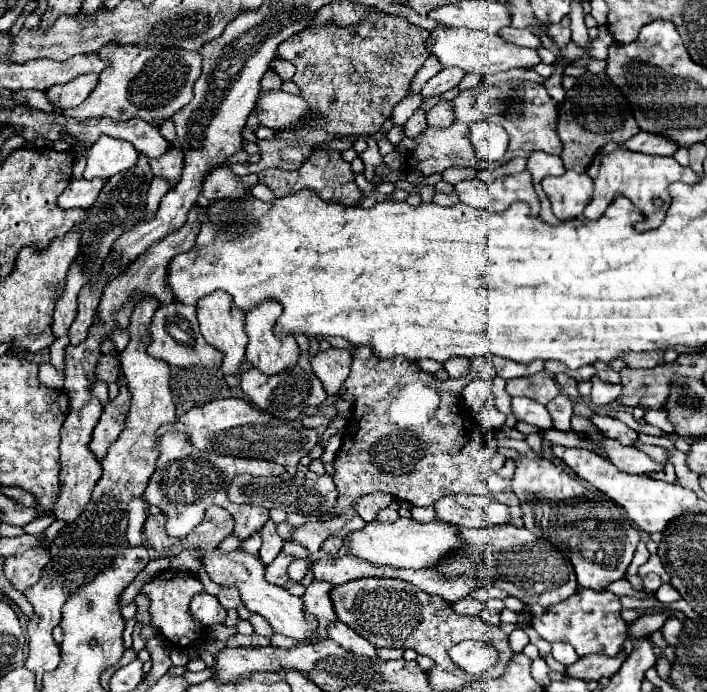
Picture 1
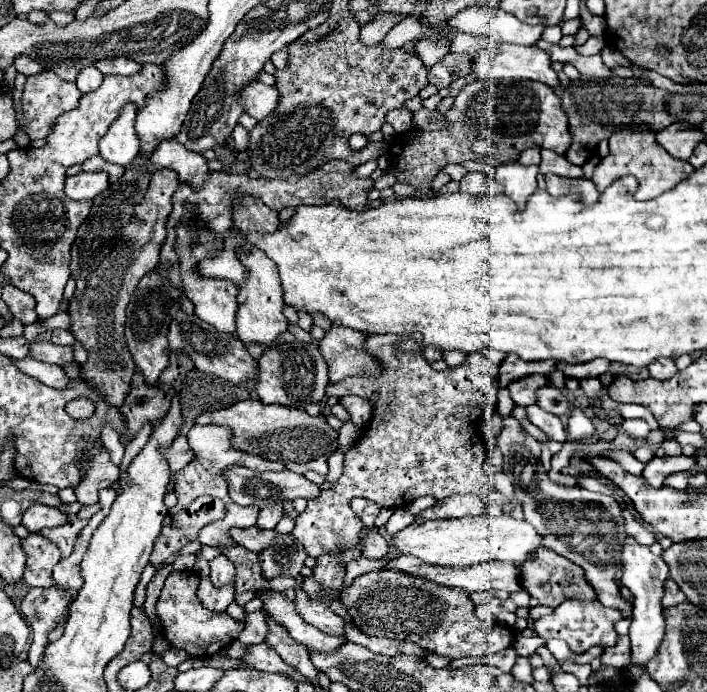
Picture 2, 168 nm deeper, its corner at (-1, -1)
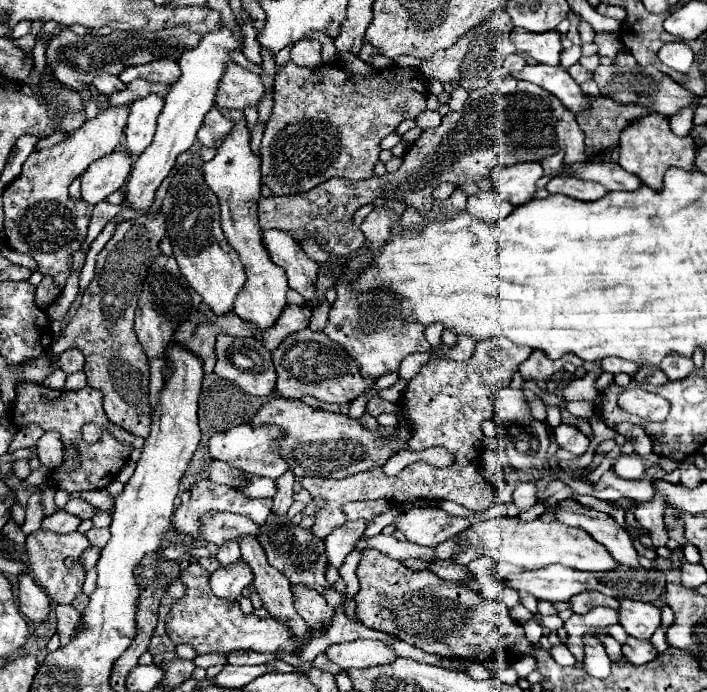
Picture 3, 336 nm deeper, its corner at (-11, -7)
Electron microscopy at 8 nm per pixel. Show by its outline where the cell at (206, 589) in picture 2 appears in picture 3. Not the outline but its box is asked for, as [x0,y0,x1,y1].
[210,560,252,602]

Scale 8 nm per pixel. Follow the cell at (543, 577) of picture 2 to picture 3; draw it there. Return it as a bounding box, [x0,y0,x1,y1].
[568,590,618,614]

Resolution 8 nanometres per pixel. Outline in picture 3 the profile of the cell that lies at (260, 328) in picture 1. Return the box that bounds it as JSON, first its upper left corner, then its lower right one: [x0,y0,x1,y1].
[204,112,288,330]

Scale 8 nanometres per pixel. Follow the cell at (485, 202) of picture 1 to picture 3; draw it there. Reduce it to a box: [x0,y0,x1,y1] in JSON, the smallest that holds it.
[466,190,514,222]

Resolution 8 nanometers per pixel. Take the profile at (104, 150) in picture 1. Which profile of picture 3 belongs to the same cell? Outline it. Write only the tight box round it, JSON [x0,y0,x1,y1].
[124,94,164,158]

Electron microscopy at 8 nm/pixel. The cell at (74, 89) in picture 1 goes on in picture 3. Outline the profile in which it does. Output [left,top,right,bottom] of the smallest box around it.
[94,74,124,94]

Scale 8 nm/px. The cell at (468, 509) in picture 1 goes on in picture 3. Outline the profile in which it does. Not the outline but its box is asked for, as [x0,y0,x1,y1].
[394,508,470,546]

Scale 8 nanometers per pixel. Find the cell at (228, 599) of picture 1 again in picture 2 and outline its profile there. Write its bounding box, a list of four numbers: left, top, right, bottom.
[210,556,234,586]

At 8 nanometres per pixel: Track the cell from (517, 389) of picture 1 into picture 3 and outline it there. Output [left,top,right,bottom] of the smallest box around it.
[524,390,546,422]

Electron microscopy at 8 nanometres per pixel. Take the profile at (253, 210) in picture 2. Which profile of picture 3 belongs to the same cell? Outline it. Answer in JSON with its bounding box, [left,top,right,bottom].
[262,228,320,306]

